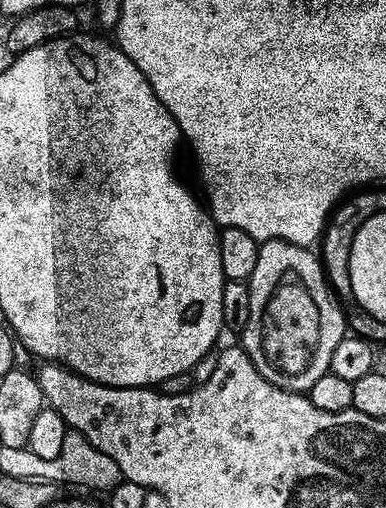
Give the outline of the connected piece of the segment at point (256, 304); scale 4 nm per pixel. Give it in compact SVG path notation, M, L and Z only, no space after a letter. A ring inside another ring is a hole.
M267 240L259 245L259 260L255 260L255 272L251 272L248 284L251 316L247 316L245 329L240 331L240 345L244 346L247 356L251 356L251 364L255 364L271 384L284 390L307 392L319 376L329 373L331 355L335 348L339 348L339 340L347 336L347 314L337 307L338 299L327 281L322 259L310 247L296 246L283 240Z

